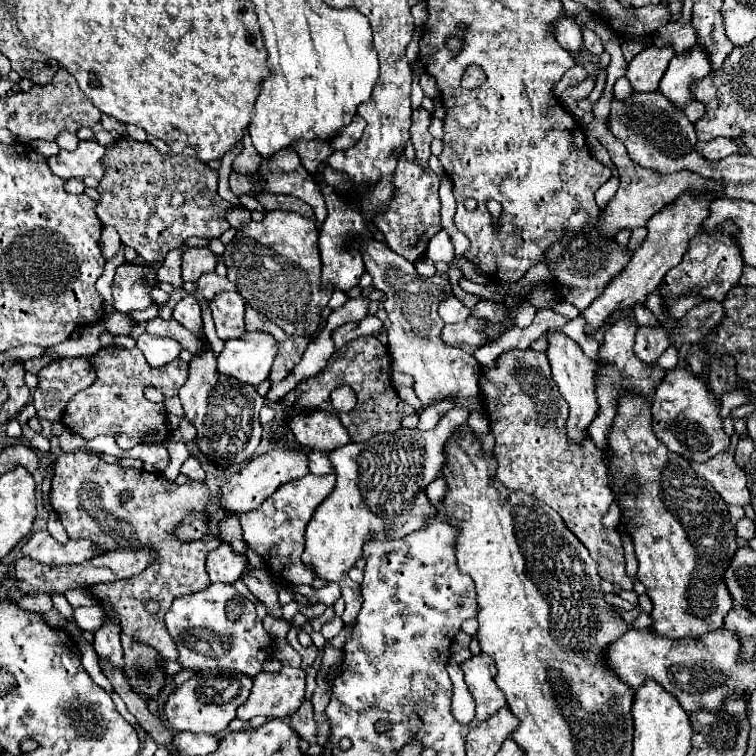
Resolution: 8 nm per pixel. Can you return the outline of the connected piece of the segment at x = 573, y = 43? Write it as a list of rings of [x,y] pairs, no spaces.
[[[563,16],[557,26],[555,26],[555,38],[557,42],[573,56],[577,56],[581,52],[581,44],[583,44],[583,38],[581,38],[581,30],[577,26],[577,22],[569,16]]]

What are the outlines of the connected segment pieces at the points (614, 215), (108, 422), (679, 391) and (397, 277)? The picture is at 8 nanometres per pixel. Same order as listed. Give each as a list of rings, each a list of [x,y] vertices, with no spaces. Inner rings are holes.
[[[595,22],[593,24],[593,30],[597,32],[597,36],[601,38],[605,50],[611,54],[611,62],[607,66],[607,82],[605,82],[605,88],[603,88],[603,94],[601,98],[595,102],[593,106],[593,112],[595,112],[595,120],[589,122],[585,126],[585,134],[589,136],[595,136],[605,148],[607,152],[611,154],[611,160],[613,164],[617,166],[619,170],[619,190],[617,194],[609,200],[609,204],[605,208],[601,208],[599,212],[599,220],[597,220],[597,232],[601,236],[607,236],[607,238],[615,238],[617,232],[629,228],[639,228],[639,226],[645,226],[649,222],[651,216],[655,216],[657,212],[661,212],[667,204],[671,204],[681,192],[685,192],[687,188],[695,190],[697,194],[705,192],[705,190],[711,190],[715,192],[717,196],[721,194],[721,180],[713,180],[713,178],[701,178],[693,172],[673,172],[673,174],[661,174],[661,172],[655,172],[655,170],[649,170],[637,162],[633,162],[633,158],[629,158],[629,152],[625,150],[625,144],[621,144],[621,140],[613,138],[613,134],[609,132],[609,128],[603,124],[603,120],[609,116],[609,110],[611,110],[611,102],[613,102],[613,84],[617,82],[617,78],[625,76],[627,72],[627,64],[623,60],[623,54],[621,54],[621,46],[619,46],[619,40],[617,36],[613,34],[611,28],[607,28],[603,22]]]
[[[105,346],[101,348],[97,354],[91,356],[91,362],[93,362],[93,370],[97,374],[95,382],[91,386],[87,386],[85,390],[81,390],[79,394],[73,396],[73,400],[67,404],[65,408],[65,414],[61,416],[61,422],[65,424],[65,428],[69,432],[77,432],[81,434],[81,438],[85,440],[93,440],[95,436],[99,434],[105,434],[105,436],[115,436],[119,434],[117,438],[117,446],[123,448],[123,450],[129,450],[137,444],[163,444],[167,438],[169,438],[169,426],[167,426],[167,412],[165,412],[165,404],[159,402],[151,402],[145,398],[145,386],[149,384],[155,384],[155,386],[171,386],[171,396],[177,396],[179,388],[185,384],[187,380],[187,364],[177,358],[173,362],[169,362],[169,366],[163,366],[163,368],[151,368],[147,362],[145,362],[145,356],[141,354],[141,350],[137,348],[119,348],[119,346]]]
[[[675,366],[661,380],[653,396],[653,432],[655,436],[675,454],[681,454],[687,460],[705,462],[713,454],[727,450],[729,438],[723,432],[719,418],[719,406],[715,396],[707,390],[705,382],[683,366]]]
[[[363,240],[353,242],[353,246],[361,252],[365,270],[373,276],[373,286],[383,290],[387,296],[385,310],[389,316],[389,354],[393,360],[393,370],[413,376],[415,394],[423,402],[423,406],[431,406],[443,402],[447,398],[455,400],[455,406],[467,408],[473,414],[479,404],[479,388],[477,380],[481,374],[479,362],[465,350],[457,346],[449,346],[441,340],[443,322],[437,314],[437,306],[445,300],[455,296],[449,276],[435,274],[431,278],[421,278],[415,272],[415,266],[409,264],[399,254],[391,252],[383,242],[377,240]]]

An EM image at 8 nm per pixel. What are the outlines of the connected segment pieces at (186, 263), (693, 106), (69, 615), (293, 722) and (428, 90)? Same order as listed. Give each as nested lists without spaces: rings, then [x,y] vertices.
[[[183,248],[183,280],[185,282],[197,282],[201,274],[213,272],[217,264],[215,254],[209,248]]]
[[[693,100],[693,102],[687,106],[687,118],[689,118],[691,122],[697,122],[703,114],[705,114],[705,104],[703,104],[703,102]]]
[[[53,592],[53,594],[51,594],[51,600],[53,600],[53,608],[55,608],[65,620],[73,622],[73,608],[71,608],[71,604],[67,602],[67,598],[65,598],[63,594],[59,594],[59,592]]]
[[[303,700],[303,706],[293,712],[289,716],[289,726],[309,744],[317,744],[317,730],[319,730],[319,724],[315,722],[315,714],[313,714],[313,704],[311,700]]]
[[[423,74],[423,76],[421,76],[421,88],[423,88],[425,96],[429,96],[429,98],[439,98],[439,88],[437,88],[435,80],[433,80],[429,74]]]

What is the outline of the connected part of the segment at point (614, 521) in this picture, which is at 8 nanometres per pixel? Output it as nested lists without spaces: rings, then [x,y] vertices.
[[[615,502],[611,504],[611,506],[608,509],[607,514],[603,517],[602,523],[606,528],[616,528],[619,524],[620,520],[620,509]]]

